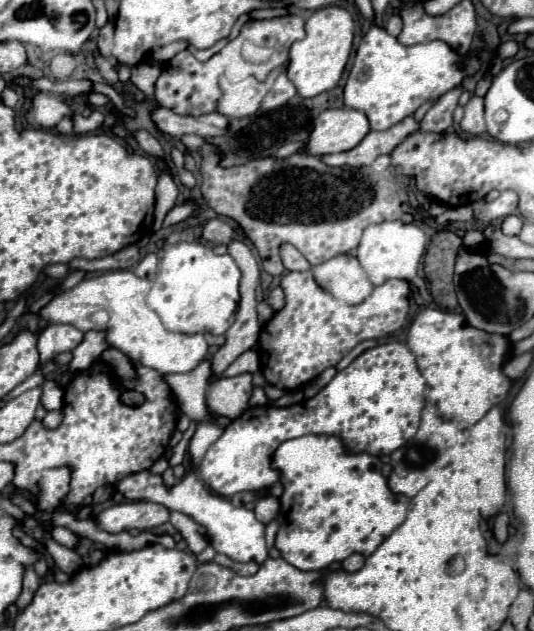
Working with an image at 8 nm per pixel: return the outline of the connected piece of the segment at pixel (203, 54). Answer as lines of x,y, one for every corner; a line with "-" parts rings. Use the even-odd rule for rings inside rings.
221,39
221,41
217,41
217,43
215,43
213,47
209,47
209,49
195,49
195,47
189,45
189,51
191,51
199,61
207,61
207,59
209,59
213,53
217,53
225,43
227,43
227,39

